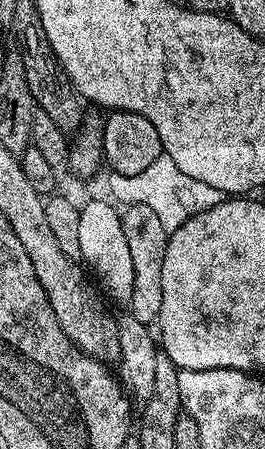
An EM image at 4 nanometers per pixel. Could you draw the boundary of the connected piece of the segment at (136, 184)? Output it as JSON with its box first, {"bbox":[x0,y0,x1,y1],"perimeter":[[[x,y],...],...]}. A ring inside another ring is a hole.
{"bbox":[109,153,224,233],"perimeter":[[[164,153],[160,157],[156,157],[156,161],[152,161],[152,165],[148,165],[148,169],[144,169],[144,173],[111,174],[109,178],[110,187],[114,190],[115,197],[113,196],[113,198],[119,204],[148,205],[148,209],[152,209],[152,213],[156,213],[160,225],[164,225],[164,229],[168,233],[180,229],[180,225],[184,225],[184,221],[196,217],[196,213],[204,213],[204,209],[212,209],[212,205],[220,205],[224,201],[220,189],[212,189],[212,185],[204,185],[204,181],[196,181],[196,177],[188,177],[188,173],[179,169],[176,161],[172,161],[172,157],[168,157]]]}

